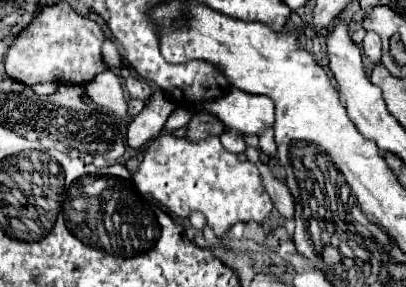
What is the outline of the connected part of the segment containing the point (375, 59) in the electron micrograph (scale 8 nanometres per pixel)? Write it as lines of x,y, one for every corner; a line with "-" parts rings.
367,32
363,44
361,44
365,56
373,62
373,64
379,64
381,62
381,38
375,34
375,32

